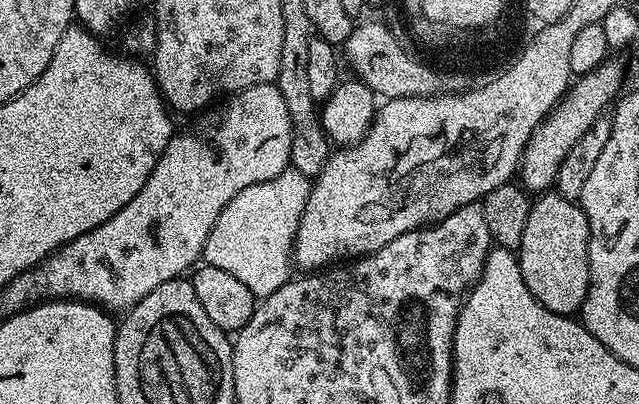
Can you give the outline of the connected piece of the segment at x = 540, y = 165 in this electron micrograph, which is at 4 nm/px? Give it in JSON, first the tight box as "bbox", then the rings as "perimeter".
{"bbox":[519,58,623,194],"perimeter":[[[613,58],[608,59],[599,68],[580,75],[570,85],[566,96],[534,130],[525,146],[519,167],[519,180],[526,191],[533,194],[548,191],[556,183],[558,166],[567,156],[567,152],[575,146],[576,141],[583,136],[583,133],[591,128],[591,124],[606,113],[605,108],[616,101],[620,95],[623,70],[620,64],[614,60]]]}

